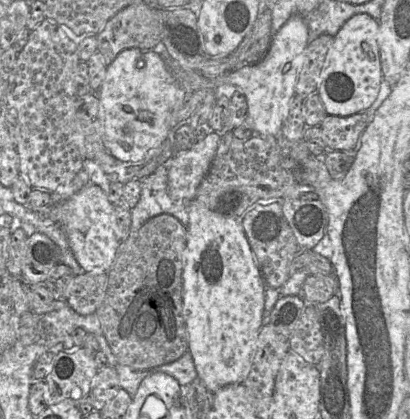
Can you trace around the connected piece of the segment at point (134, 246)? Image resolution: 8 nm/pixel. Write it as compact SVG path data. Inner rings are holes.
M160 214L146 221L138 230L130 231L128 237L120 243L114 263L107 273L107 287L103 301L95 312L99 319L102 333L113 356L119 364L127 366L135 371L144 371L171 363L179 359L185 352L188 351L187 331L184 322L182 300L182 269L186 241L187 226L183 225L177 218L170 214Z

